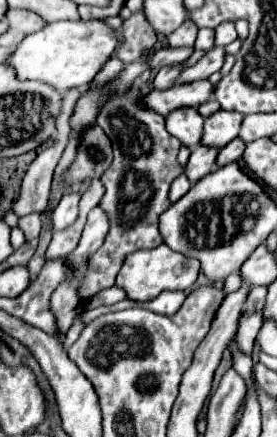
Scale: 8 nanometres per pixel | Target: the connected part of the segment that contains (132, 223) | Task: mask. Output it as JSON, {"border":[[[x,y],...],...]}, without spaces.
{"border":[[[138,85],[126,89],[126,93],[114,93],[114,97],[110,97],[110,101],[102,107],[102,113],[98,113],[96,123],[110,137],[114,149],[114,161],[100,177],[106,189],[100,207],[110,213],[112,231],[108,233],[104,245],[88,257],[86,273],[78,285],[78,297],[82,297],[82,301],[88,301],[98,291],[112,287],[124,259],[130,253],[162,245],[158,217],[172,205],[168,189],[182,173],[182,167],[176,161],[180,141],[166,131],[164,117],[160,113],[146,109]]]}

